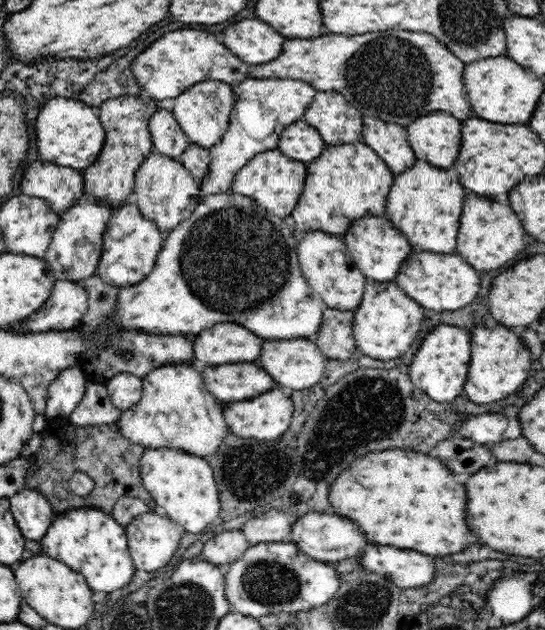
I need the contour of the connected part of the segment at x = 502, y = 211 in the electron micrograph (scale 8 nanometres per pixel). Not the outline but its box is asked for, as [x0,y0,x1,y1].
[458,195,526,271]

